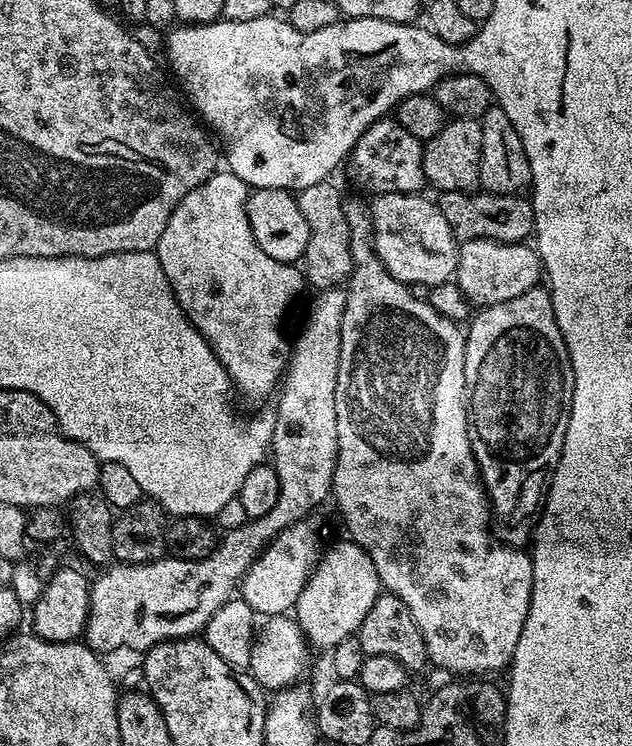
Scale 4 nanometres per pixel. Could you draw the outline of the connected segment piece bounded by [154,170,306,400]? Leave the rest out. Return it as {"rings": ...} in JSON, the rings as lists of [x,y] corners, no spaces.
{"rings":[[[218,170],[202,186],[190,190],[182,202],[170,214],[162,238],[154,249],[160,269],[166,274],[172,292],[187,314],[188,320],[198,328],[214,354],[222,362],[226,374],[232,380],[233,389],[248,400],[264,400],[277,391],[290,359],[290,336],[284,333],[284,319],[292,303],[306,288],[306,277],[295,263],[287,264],[278,258],[270,258],[254,238],[248,217],[250,189],[242,178],[230,171]]]}

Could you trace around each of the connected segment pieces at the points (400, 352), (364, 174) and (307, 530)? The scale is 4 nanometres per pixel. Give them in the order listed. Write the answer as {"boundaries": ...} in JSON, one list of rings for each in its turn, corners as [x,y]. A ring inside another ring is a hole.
{"boundaries":[[[[351,198],[344,201],[344,213],[346,214],[346,222],[352,231],[352,274],[346,281],[347,298],[345,304],[345,312],[341,314],[341,354],[338,358],[338,372],[337,372],[337,386],[334,390],[334,411],[337,415],[337,430],[338,430],[338,454],[336,455],[336,469],[334,470],[334,478],[332,479],[332,490],[330,493],[331,499],[336,499],[336,508],[340,511],[340,516],[344,519],[344,524],[348,527],[347,535],[351,537],[362,550],[368,552],[370,558],[373,560],[374,566],[377,568],[377,576],[380,579],[381,585],[391,595],[396,596],[402,602],[406,602],[406,606],[410,610],[410,614],[414,618],[414,622],[418,626],[418,630],[422,634],[422,638],[426,642],[426,650],[428,651],[428,659],[437,668],[445,668],[450,674],[488,674],[484,672],[496,672],[499,668],[507,669],[514,658],[514,646],[518,646],[518,638],[522,638],[522,626],[526,626],[526,614],[530,610],[530,594],[532,593],[532,557],[527,551],[523,552],[523,547],[513,546],[503,539],[498,538],[494,531],[494,517],[486,491],[484,477],[480,474],[480,466],[477,464],[474,454],[472,453],[472,437],[470,435],[470,425],[468,423],[468,410],[466,401],[464,399],[464,341],[466,339],[465,333],[462,331],[461,325],[455,320],[447,320],[442,314],[438,314],[438,310],[434,310],[428,305],[427,299],[415,296],[413,289],[409,285],[403,284],[400,280],[396,280],[389,274],[380,259],[376,257],[373,251],[372,242],[370,239],[370,220],[366,215],[366,204],[360,200],[351,200]]],[[[381,118],[364,131],[351,150],[352,176],[371,194],[397,192],[420,194],[425,191],[424,144],[395,120]]],[[[305,518],[289,528],[283,528],[280,535],[257,556],[240,581],[239,599],[247,602],[257,617],[282,616],[295,609],[299,595],[313,571],[314,557],[318,552],[316,528],[310,521],[311,519]]]]}

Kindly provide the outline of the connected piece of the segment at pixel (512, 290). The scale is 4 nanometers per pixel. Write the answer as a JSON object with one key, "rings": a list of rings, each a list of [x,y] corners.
{"rings":[[[466,240],[456,253],[454,283],[472,306],[501,304],[537,287],[541,280],[542,265],[536,249],[524,242],[507,244],[497,240]]]}

